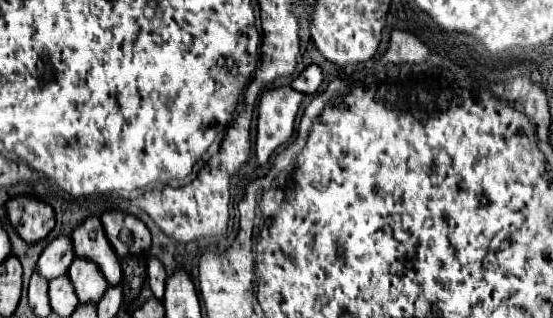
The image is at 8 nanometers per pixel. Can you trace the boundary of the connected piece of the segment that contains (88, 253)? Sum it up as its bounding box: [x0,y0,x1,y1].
[73,217,121,287]

